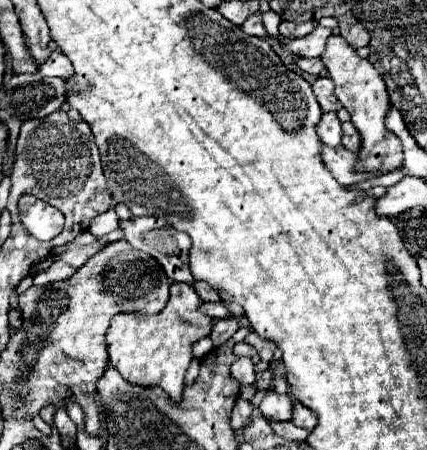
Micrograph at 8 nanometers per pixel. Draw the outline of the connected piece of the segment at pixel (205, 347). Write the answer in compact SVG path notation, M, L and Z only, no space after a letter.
M209 336L200 339L199 341L195 342L192 347L193 356L199 359L202 359L213 349L213 343Z

